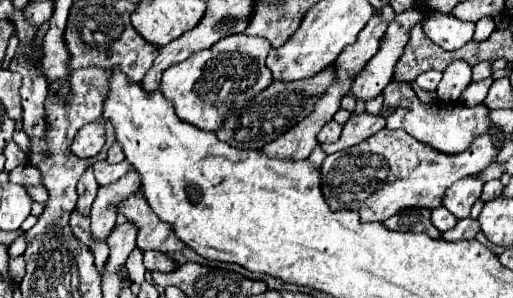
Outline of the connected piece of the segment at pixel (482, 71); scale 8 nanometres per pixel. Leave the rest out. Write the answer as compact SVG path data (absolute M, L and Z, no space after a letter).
M481 61L479 65L473 67L473 77L471 77L471 81L473 81L473 83L475 83L475 81L483 81L483 79L487 79L487 77L491 77L491 75L493 75L493 63Z

